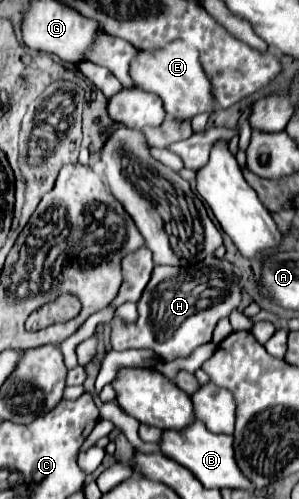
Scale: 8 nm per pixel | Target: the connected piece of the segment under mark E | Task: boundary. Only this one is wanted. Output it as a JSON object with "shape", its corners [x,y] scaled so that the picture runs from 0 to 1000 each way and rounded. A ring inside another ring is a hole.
{"shape":[[[585,82],[525,106],[472,102],[458,110],[458,122],[445,122],[438,138],[445,138],[458,170],[478,182],[532,190],[545,198],[545,214],[559,230],[572,230],[592,242],[645,238],[666,226],[706,230],[732,218],[712,190],[712,170],[672,134],[659,98],[619,90],[612,82]]]}

